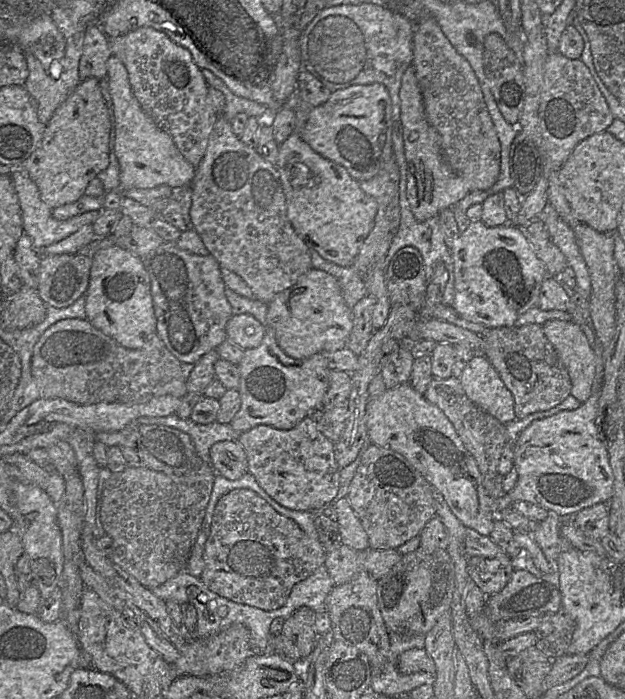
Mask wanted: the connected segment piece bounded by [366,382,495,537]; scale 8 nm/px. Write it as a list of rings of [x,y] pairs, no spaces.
[[[410,382],[403,383],[369,397],[366,406],[366,428],[370,442],[401,454],[443,497],[449,509],[466,528],[490,537],[495,515],[483,485],[482,475],[474,457],[467,451],[452,423],[440,408],[417,392]]]

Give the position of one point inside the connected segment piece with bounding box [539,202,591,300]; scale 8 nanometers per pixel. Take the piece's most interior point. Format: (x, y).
(561, 234)

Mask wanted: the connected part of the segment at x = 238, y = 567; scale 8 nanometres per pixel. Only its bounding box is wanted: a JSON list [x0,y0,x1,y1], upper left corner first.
[200,489,327,611]

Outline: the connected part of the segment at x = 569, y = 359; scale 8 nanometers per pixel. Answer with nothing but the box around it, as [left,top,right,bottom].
[542,320,596,402]

